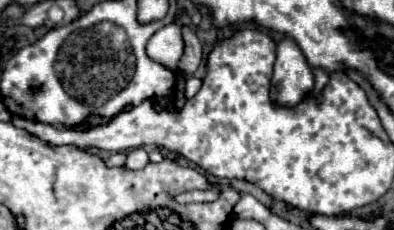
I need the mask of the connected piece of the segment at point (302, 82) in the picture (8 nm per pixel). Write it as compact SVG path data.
M292 38L278 42L278 58L272 76L272 100L280 106L296 106L312 92L314 74Z

